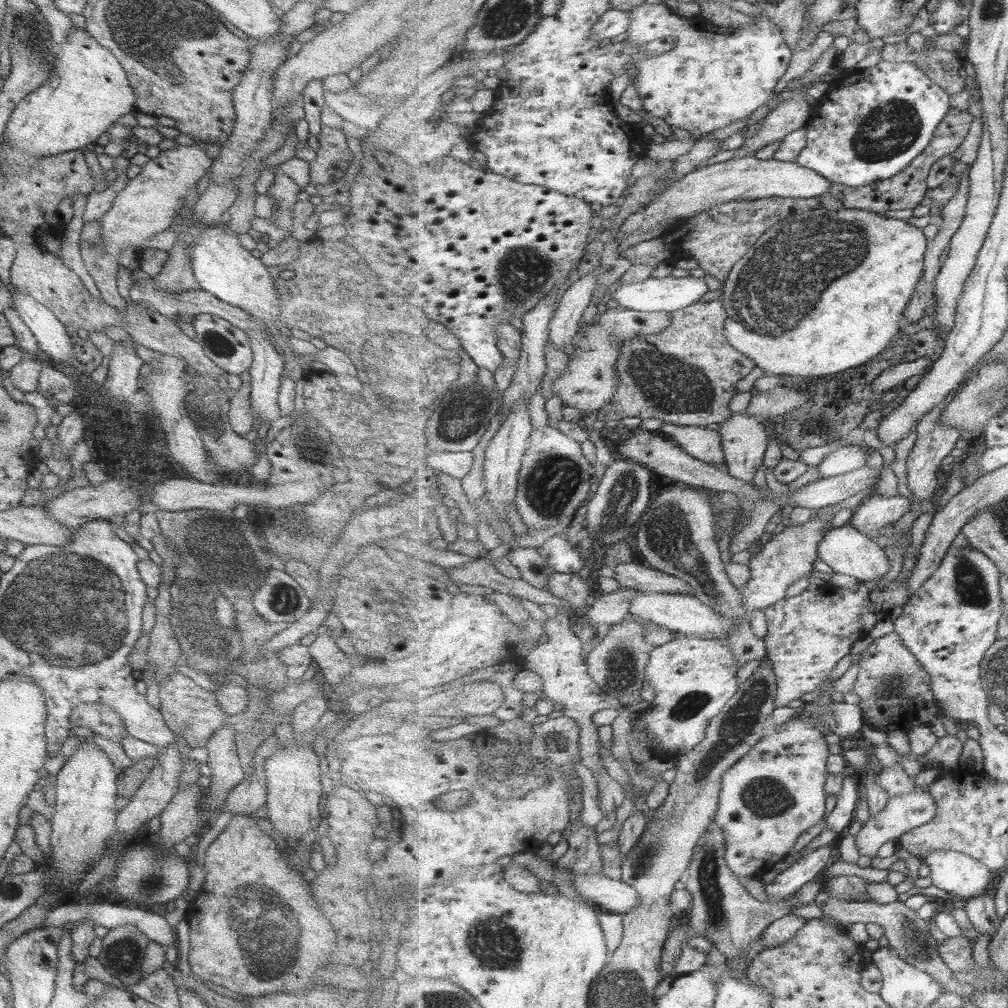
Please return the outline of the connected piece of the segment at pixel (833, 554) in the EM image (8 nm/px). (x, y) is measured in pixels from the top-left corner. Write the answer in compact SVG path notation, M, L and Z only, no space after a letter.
M851 524L827 530L819 545L818 556L833 572L853 576L859 582L877 581L889 572L889 556L884 548L881 548L870 536L859 532Z

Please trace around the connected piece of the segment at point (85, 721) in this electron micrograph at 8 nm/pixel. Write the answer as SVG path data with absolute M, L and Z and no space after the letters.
M80 704L70 712L69 726L89 728L105 740L119 743L125 737L125 726L117 713L108 706Z

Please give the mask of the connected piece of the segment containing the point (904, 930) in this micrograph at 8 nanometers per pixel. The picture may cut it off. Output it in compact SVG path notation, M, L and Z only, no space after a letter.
M831 896L823 903L822 909L827 916L844 925L855 924L855 922L862 922L866 925L869 923L881 925L884 928L884 936L889 940L890 947L894 948L901 955L901 958L904 958L911 966L942 982L947 993L960 994L964 998L972 998L976 994L975 986L958 981L951 967L939 954L940 941L931 936L929 921L923 920L917 910L913 911L911 908L907 908L903 902L896 900L892 903L878 904L871 900L867 902L848 901Z

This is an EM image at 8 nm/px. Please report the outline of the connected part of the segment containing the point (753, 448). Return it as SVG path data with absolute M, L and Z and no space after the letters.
M744 411L732 413L716 430L722 434L727 470L739 480L753 482L763 464L767 452L767 428L756 416L747 416Z

